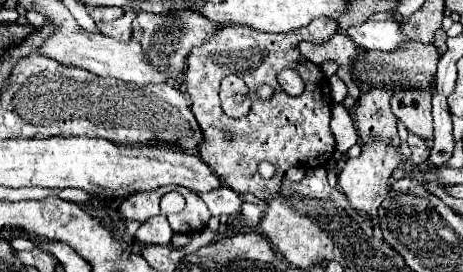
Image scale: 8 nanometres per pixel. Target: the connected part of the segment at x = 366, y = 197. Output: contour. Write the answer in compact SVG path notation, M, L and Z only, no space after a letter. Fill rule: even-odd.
M367 143L367 145L363 145L363 153L357 159L347 159L339 173L339 187L345 193L351 209L355 213L363 215L365 219L369 219L373 227L379 223L377 209L379 209L381 201L387 197L385 181L389 179L389 173L393 173L395 169L401 169L403 165L405 165L405 157L393 155L393 151L389 151L389 147L385 147L385 143L371 143L371 145Z

